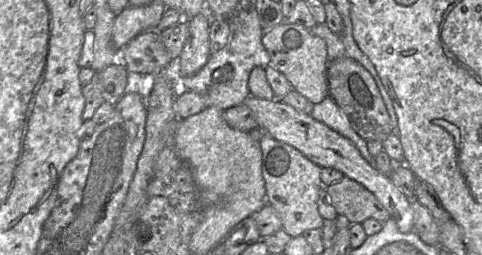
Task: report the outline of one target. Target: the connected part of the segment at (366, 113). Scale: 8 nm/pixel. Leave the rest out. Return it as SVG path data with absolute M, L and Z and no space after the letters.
M337 58L328 63L327 83L329 96L345 113L352 128L365 141L384 141L395 134L390 116L371 74L352 58Z

